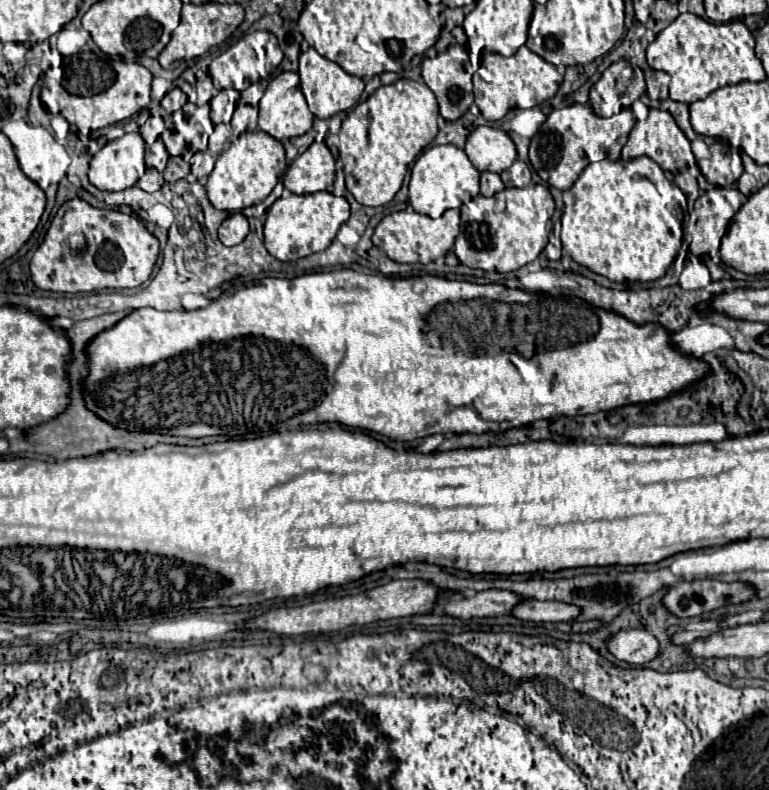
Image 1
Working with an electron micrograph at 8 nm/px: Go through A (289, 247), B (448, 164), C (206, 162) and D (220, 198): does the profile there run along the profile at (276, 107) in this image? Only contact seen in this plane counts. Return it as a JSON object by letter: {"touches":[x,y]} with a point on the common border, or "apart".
{"A":"apart","B":"apart","C":"apart","D":{"touches":[269,134]}}

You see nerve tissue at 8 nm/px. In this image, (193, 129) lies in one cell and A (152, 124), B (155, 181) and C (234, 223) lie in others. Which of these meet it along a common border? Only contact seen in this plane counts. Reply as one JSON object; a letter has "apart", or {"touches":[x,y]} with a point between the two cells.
{"A":{"touches":[164,127]},"B":"apart","C":"apart"}

